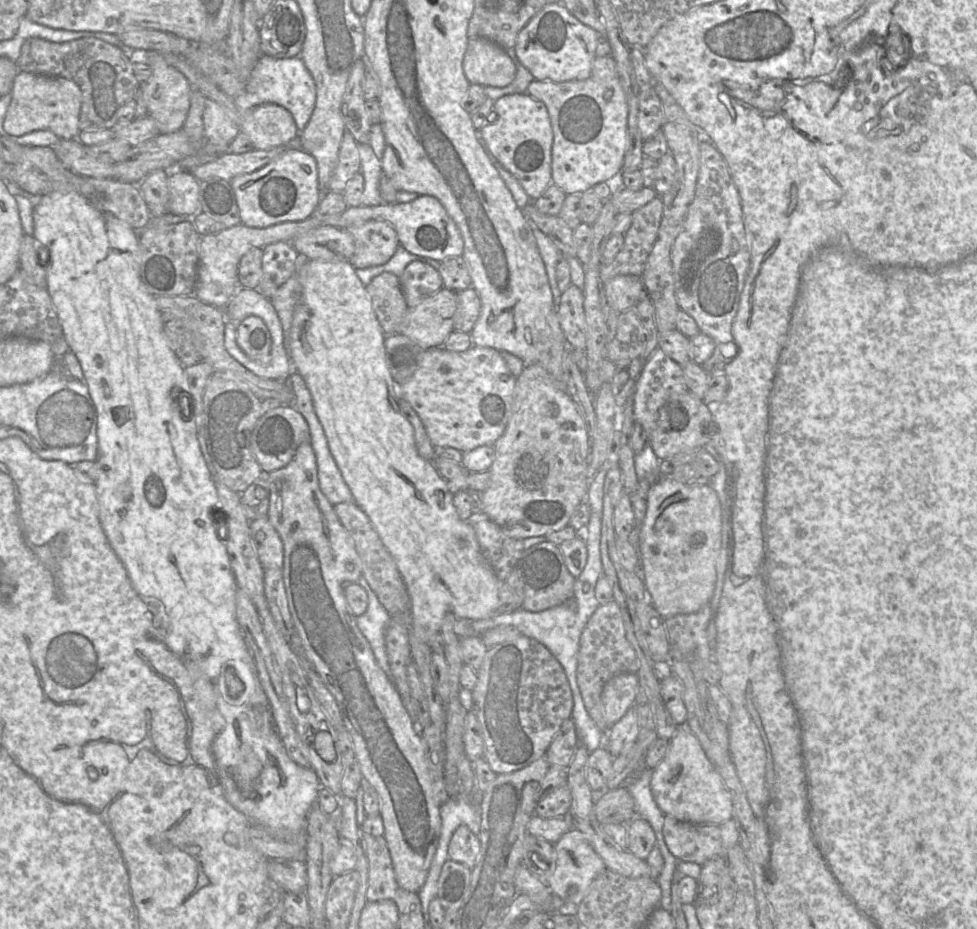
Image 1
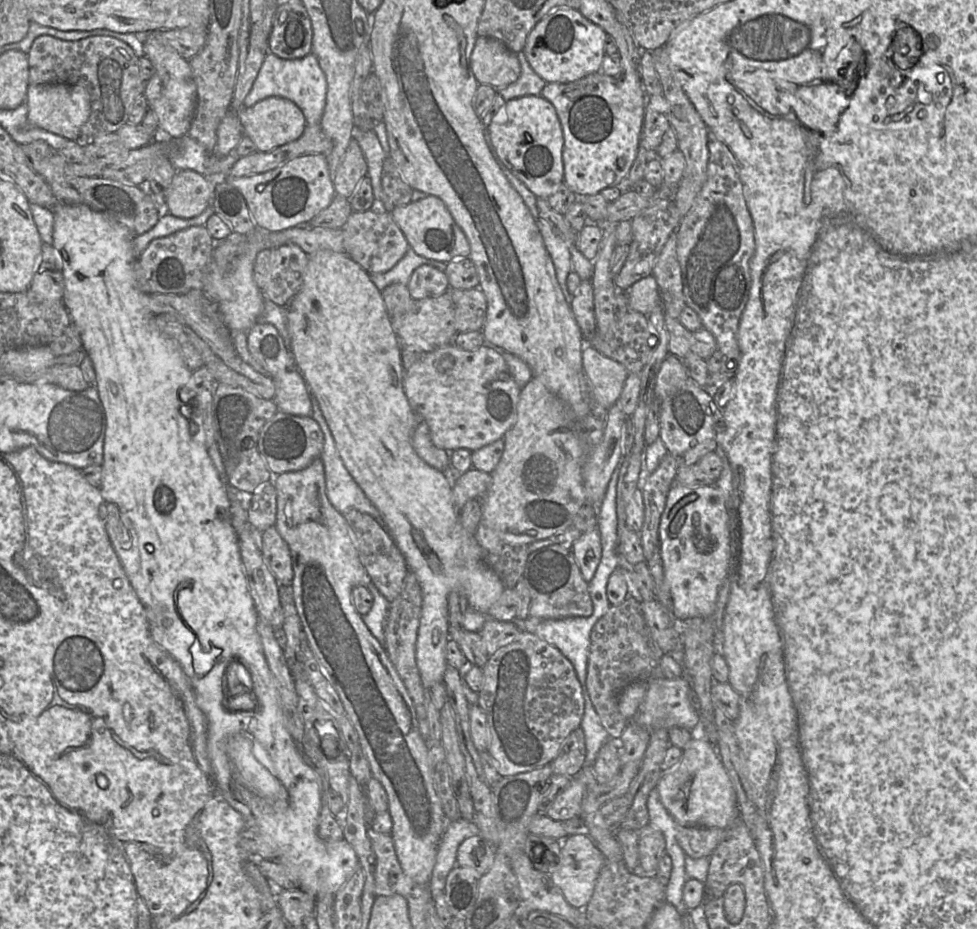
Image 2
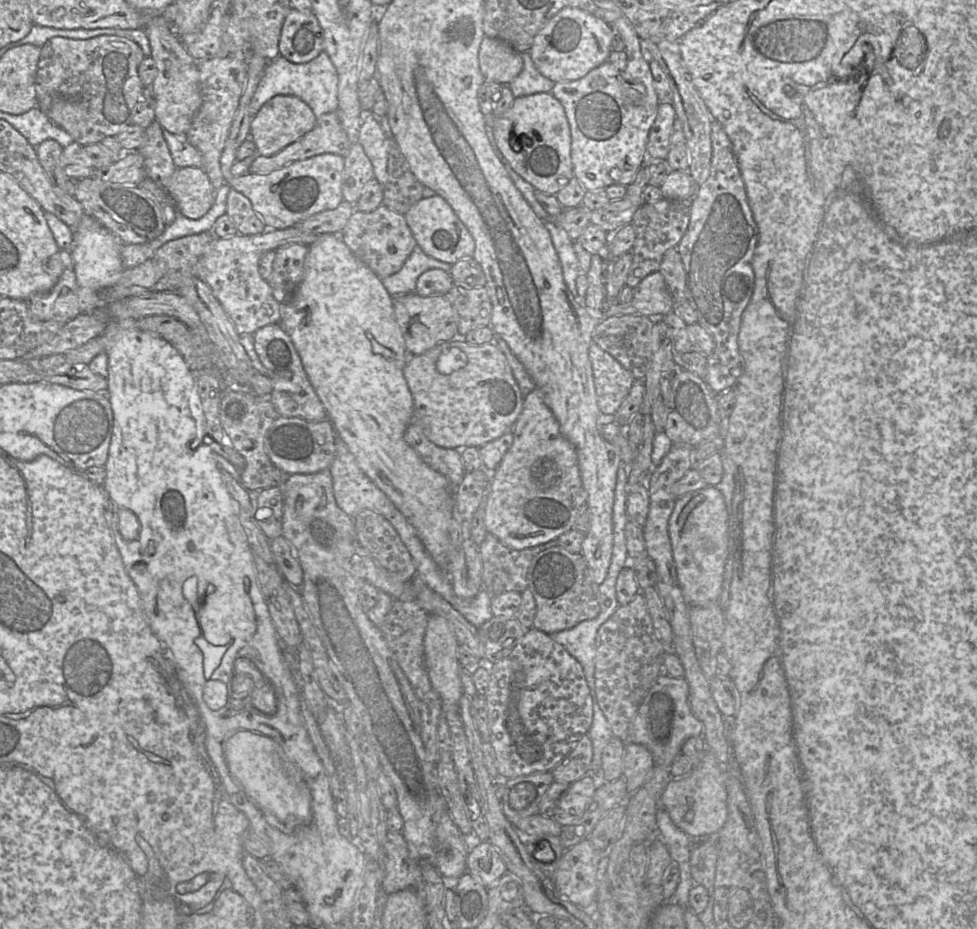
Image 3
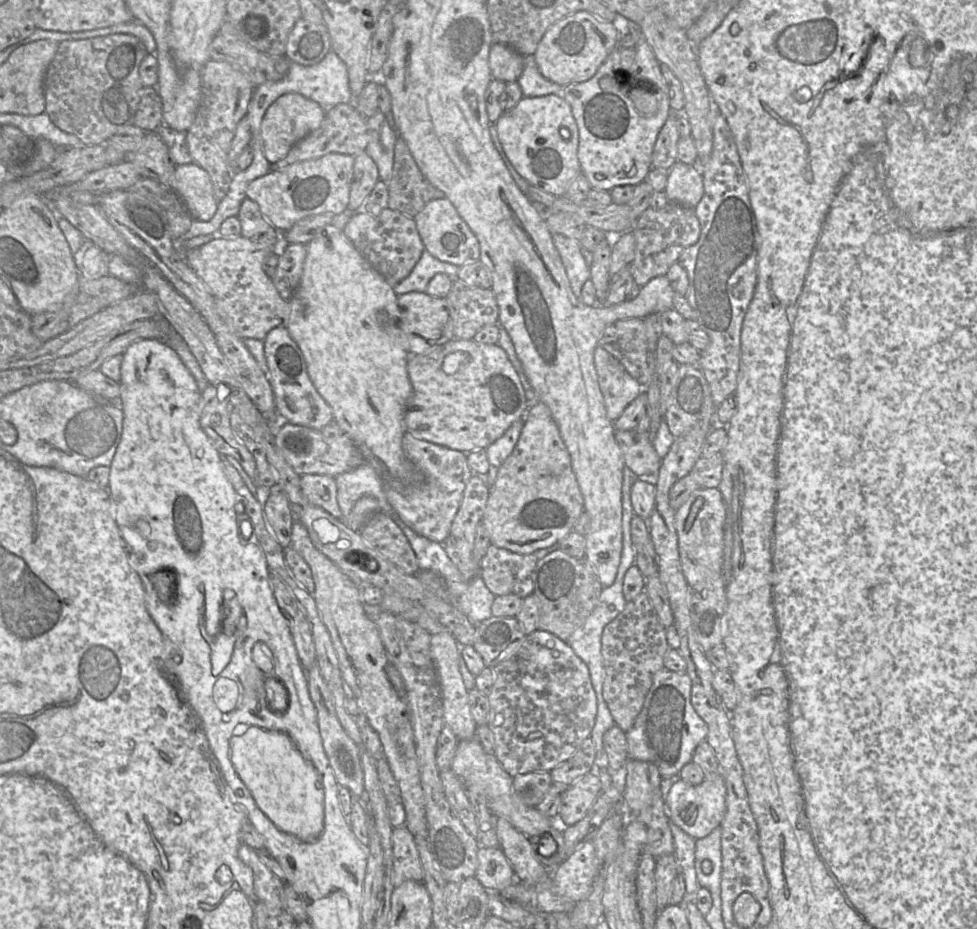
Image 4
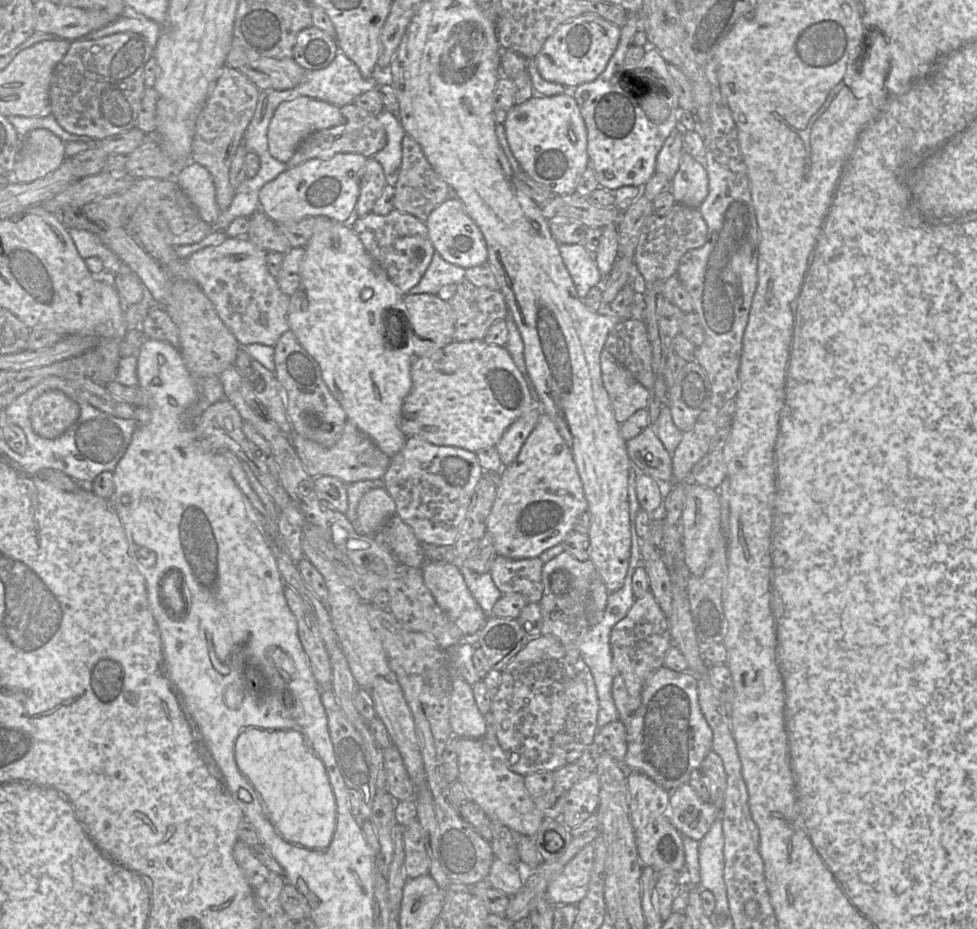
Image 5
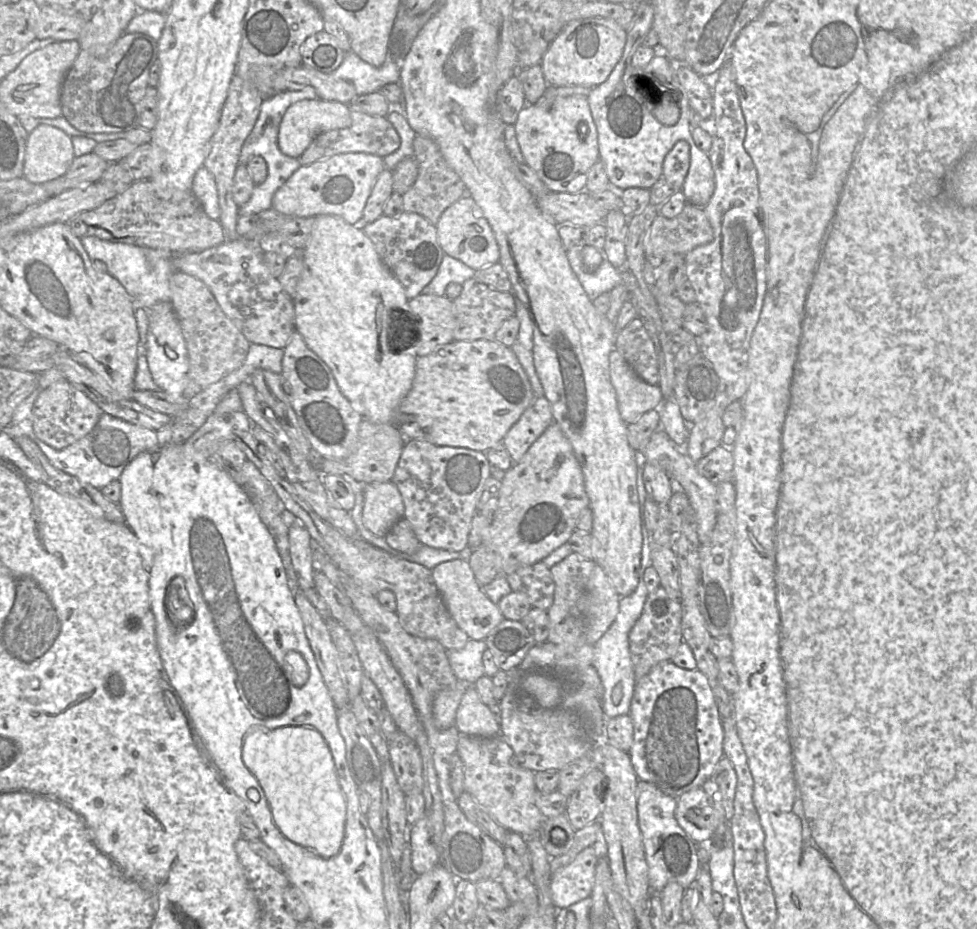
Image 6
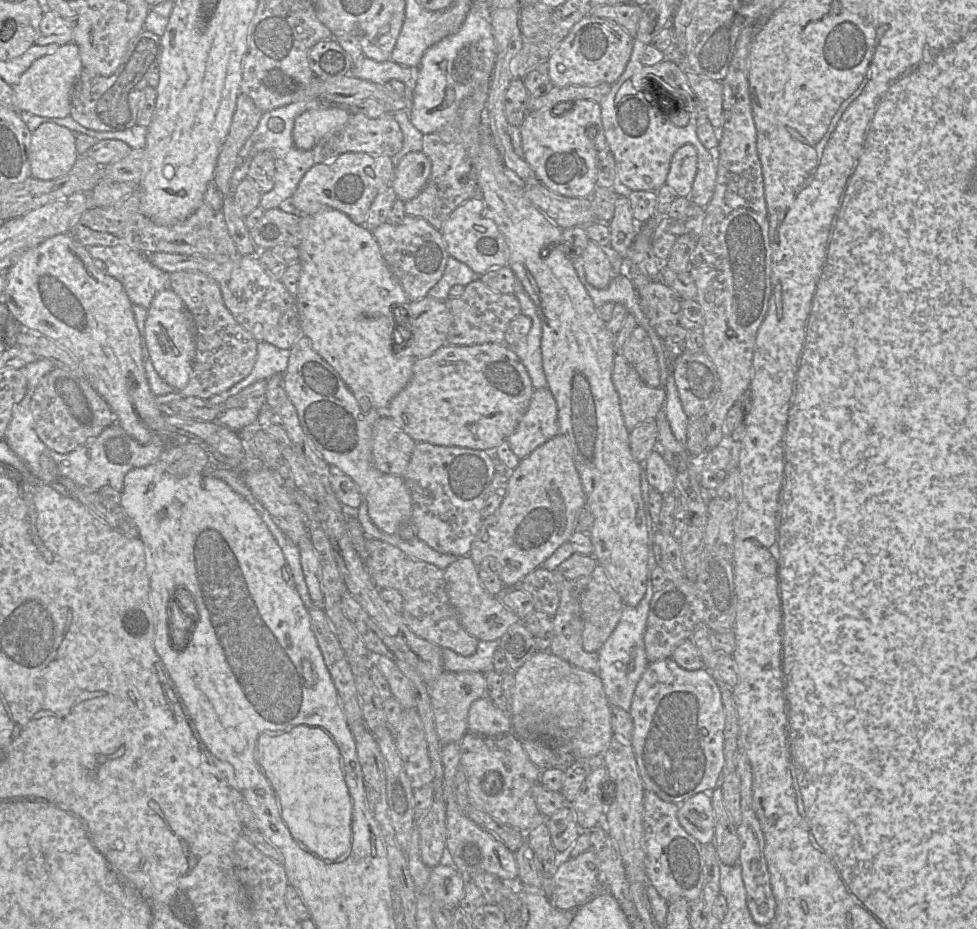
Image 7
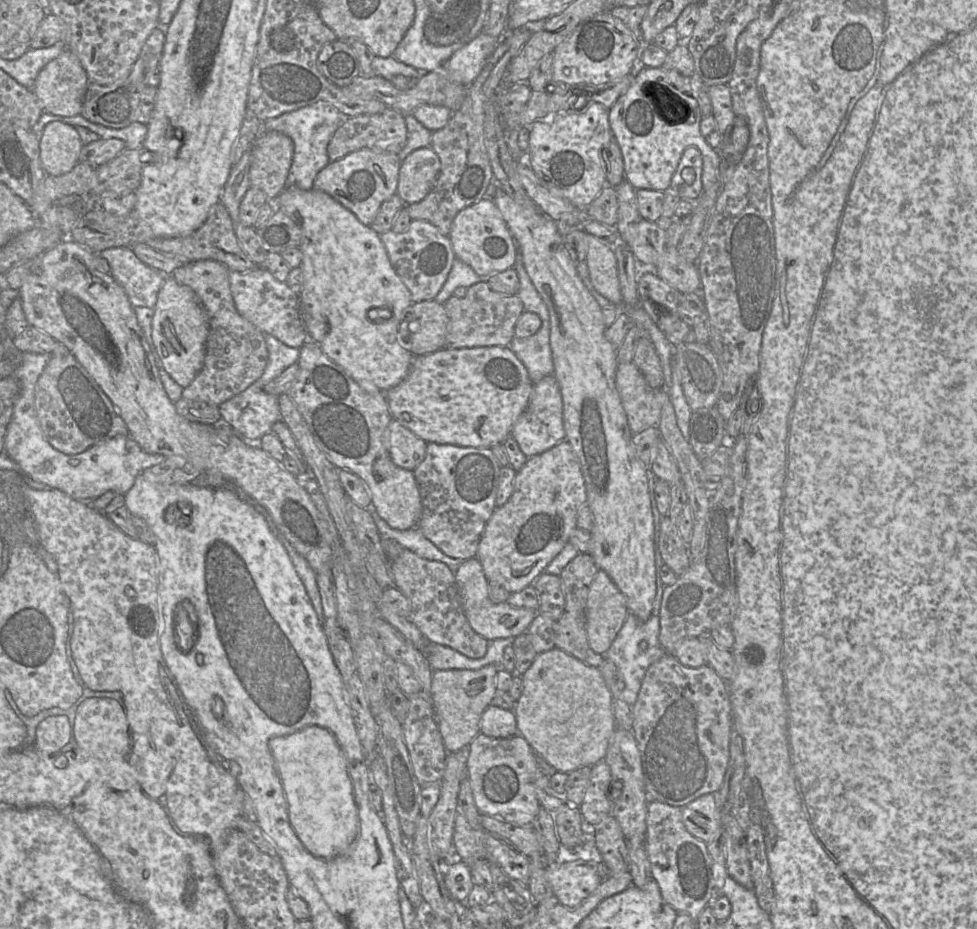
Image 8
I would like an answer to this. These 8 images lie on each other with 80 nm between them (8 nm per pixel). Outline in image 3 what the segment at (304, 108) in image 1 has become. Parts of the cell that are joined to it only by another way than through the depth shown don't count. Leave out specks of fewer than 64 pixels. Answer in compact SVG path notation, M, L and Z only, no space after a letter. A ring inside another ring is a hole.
M321 52L316 58L307 63L296 64L282 56L268 60L258 87L250 102L253 116L260 108L276 95L290 95L300 98L319 119L322 115L334 112L338 107L338 74L329 55Z

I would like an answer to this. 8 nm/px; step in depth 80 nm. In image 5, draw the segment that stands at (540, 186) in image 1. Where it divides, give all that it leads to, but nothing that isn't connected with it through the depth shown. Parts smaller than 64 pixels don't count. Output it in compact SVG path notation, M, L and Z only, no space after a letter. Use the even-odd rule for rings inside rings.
M571 91L552 97L534 95L515 105L503 126L508 145L522 171L555 195L575 193L580 177L589 167L589 157L586 126Z

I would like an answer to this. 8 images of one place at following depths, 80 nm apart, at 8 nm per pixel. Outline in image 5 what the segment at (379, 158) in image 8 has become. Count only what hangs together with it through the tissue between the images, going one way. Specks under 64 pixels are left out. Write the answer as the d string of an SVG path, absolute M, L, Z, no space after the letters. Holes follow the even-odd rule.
M355 153L335 154L329 159L312 159L288 168L259 191L264 214L274 221L299 221L306 217L327 217L345 222L353 213L360 191L360 170L367 159Z

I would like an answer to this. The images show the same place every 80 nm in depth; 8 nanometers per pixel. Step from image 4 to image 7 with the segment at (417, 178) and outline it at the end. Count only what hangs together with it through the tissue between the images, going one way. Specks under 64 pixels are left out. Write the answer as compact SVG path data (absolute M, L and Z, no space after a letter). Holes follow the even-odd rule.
M489 81L480 85L462 101L452 122L423 136L421 151L431 161L431 173L421 192L404 202L404 208L407 215L422 217L437 230L458 206L471 198L482 199L477 188L473 159L479 154L479 125L488 97L488 87Z

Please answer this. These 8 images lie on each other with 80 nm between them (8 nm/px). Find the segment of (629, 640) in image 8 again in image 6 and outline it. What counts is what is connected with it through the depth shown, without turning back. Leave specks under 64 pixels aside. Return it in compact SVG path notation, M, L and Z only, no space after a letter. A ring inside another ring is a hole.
M641 580L634 592L628 596L621 597L619 601L619 612L604 635L593 646L592 667L595 668L601 684L603 686L602 709L606 719L611 719L620 715L628 715L631 699L636 686L633 663L629 649L629 633L636 621L642 614L644 603L649 591ZM621 685L622 699L618 704L612 700L612 691L615 686Z

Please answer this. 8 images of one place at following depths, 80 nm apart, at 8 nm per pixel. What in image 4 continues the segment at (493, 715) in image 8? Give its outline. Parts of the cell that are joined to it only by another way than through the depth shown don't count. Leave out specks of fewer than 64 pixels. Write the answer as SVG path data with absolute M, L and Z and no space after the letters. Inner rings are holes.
M446 629L431 636L430 650L438 672L444 707L445 724L451 728L454 735L459 740L475 738L478 725L472 717L469 703L469 691L465 687L460 671L459 662L461 645L457 642L452 633Z

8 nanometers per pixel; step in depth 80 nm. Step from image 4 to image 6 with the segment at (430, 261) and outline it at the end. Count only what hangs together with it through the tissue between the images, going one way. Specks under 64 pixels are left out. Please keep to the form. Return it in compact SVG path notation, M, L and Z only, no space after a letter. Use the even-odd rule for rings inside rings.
M444 254L437 274L420 294L444 296L449 283L462 285L466 280L473 278L474 273L475 270L463 262Z

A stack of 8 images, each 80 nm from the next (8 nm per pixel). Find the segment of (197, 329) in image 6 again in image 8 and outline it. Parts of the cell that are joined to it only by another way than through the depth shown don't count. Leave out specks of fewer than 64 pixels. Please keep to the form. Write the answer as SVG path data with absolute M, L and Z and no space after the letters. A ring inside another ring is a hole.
M215 260L195 261L175 269L171 276L195 292L209 317L203 367L192 383L183 388L182 397L219 407L262 376L268 361L265 335L237 311L230 290L229 269L224 264Z

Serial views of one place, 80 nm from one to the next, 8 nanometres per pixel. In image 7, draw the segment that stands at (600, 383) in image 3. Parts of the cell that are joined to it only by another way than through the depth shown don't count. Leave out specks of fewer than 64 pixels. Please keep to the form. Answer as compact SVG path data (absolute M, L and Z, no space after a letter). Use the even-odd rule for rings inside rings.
M615 354L612 381L619 395L621 413L629 432L646 420L655 419L657 413L663 410L666 397L664 387L650 387L646 385L635 368L621 354Z

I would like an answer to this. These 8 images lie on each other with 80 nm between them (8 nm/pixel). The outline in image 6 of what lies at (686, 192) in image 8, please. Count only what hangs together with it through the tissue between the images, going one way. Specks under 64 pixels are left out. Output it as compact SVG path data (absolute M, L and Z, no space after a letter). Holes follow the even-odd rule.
M678 141L665 156L662 177L674 189L681 191L690 166L690 144Z

